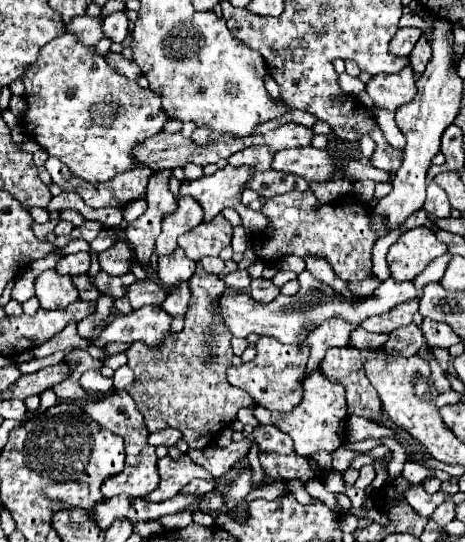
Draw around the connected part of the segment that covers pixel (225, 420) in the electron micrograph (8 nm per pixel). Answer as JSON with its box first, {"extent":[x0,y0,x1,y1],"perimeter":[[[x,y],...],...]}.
{"extent":[128,268,254,448],"perimeter":[[[196,268],[194,276],[190,278],[190,312],[184,318],[184,330],[176,336],[168,336],[166,344],[162,348],[146,348],[142,342],[134,342],[128,350],[128,366],[136,374],[136,382],[132,388],[128,388],[128,394],[134,398],[136,408],[142,412],[144,422],[150,432],[158,432],[162,428],[176,428],[182,432],[182,438],[188,442],[190,448],[208,448],[224,428],[228,428],[234,420],[240,408],[252,408],[254,398],[236,386],[232,386],[226,378],[228,368],[232,366],[232,346],[230,346],[230,330],[224,324],[224,318],[220,314],[218,300],[222,298],[226,290],[226,284],[208,272],[202,272],[202,268]]]}

